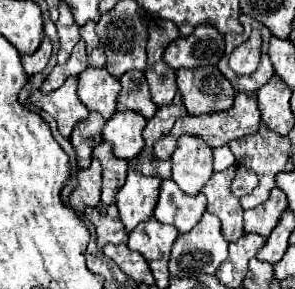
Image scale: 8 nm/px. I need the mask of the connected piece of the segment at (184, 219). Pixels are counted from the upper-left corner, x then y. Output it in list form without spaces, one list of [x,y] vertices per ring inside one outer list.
[[[167,178],[161,182],[159,202],[153,210],[153,216],[163,222],[175,226],[181,234],[189,232],[205,212],[205,196],[199,192],[197,196],[187,196],[179,186]]]

